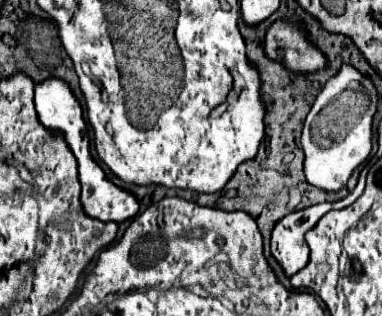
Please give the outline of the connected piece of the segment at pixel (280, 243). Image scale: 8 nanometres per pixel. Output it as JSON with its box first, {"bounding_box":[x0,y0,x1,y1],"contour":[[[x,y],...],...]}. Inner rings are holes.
{"bounding_box":[271,180,365,276],"contour":[[[359,180],[359,184],[355,186],[355,190],[353,190],[347,198],[337,200],[337,202],[315,204],[315,206],[309,206],[309,208],[297,210],[297,212],[291,212],[291,214],[287,214],[285,218],[281,218],[281,220],[275,224],[273,234],[271,234],[271,256],[273,256],[273,258],[277,260],[277,264],[283,268],[285,276],[297,274],[297,272],[307,264],[307,260],[309,260],[309,248],[307,248],[307,244],[305,244],[305,232],[311,230],[311,228],[319,222],[319,218],[321,218],[323,214],[327,214],[329,210],[341,210],[341,208],[347,208],[349,204],[353,204],[353,202],[361,196],[363,188],[365,188],[365,180]]]}

